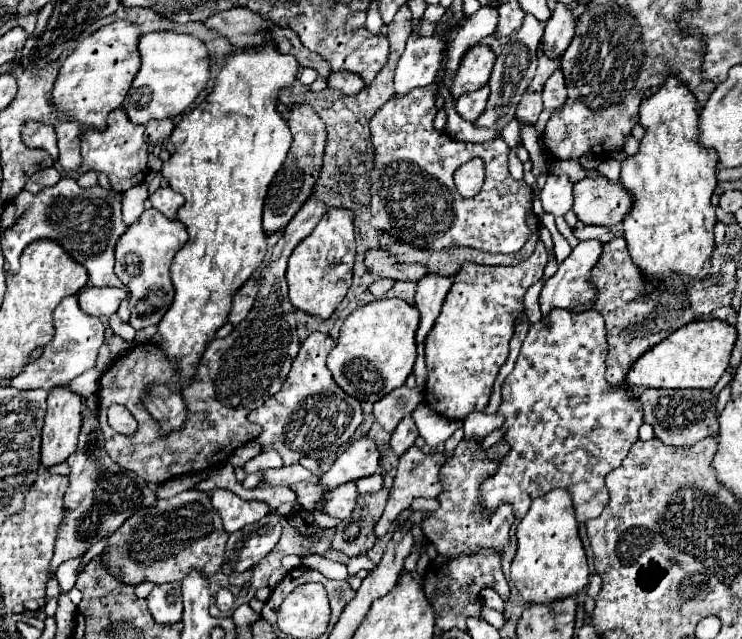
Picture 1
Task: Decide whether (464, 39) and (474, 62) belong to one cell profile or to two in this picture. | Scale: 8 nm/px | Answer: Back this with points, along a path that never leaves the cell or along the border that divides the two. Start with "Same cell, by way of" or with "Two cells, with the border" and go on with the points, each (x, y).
Two cells, with the border (452, 94), (453, 79), (455, 79), (461, 61), (475, 45), (481, 44)

